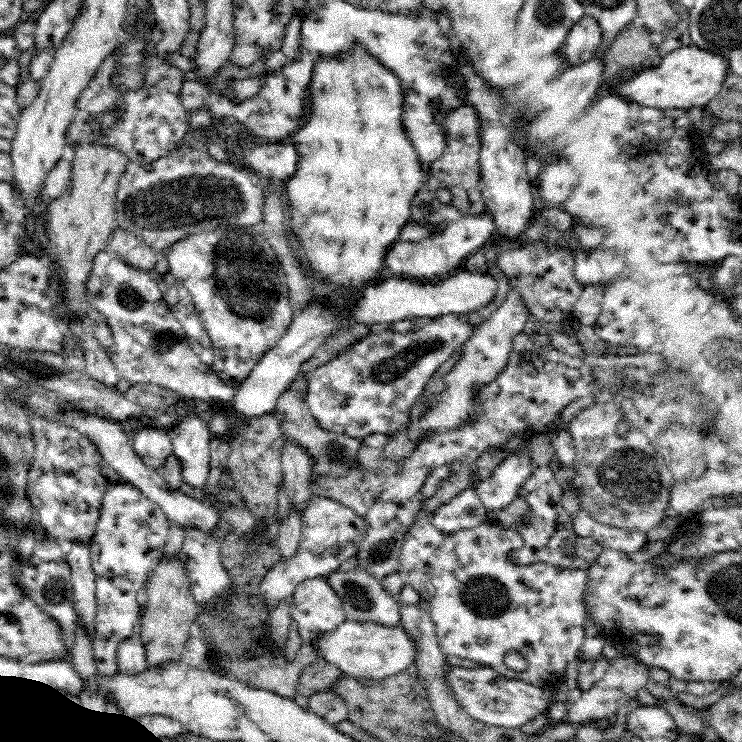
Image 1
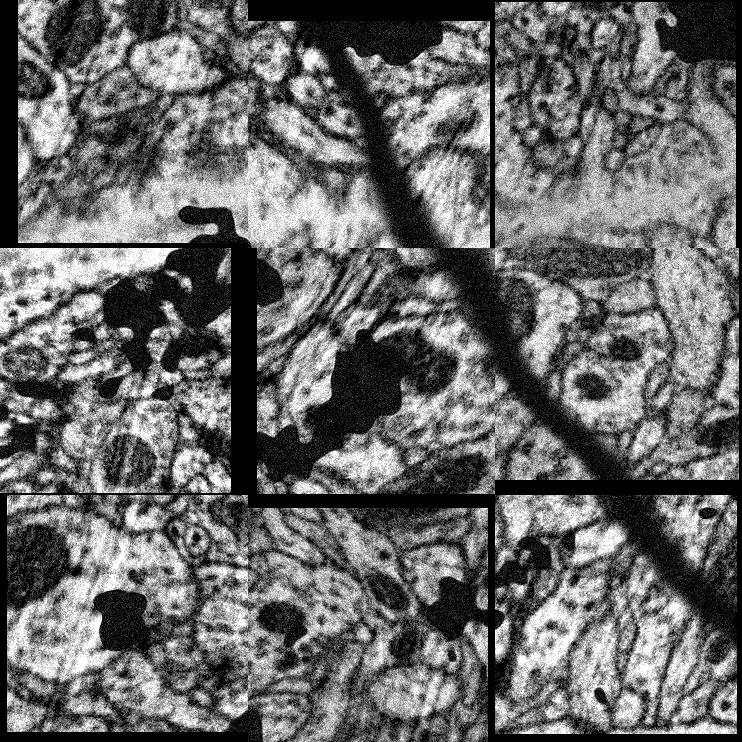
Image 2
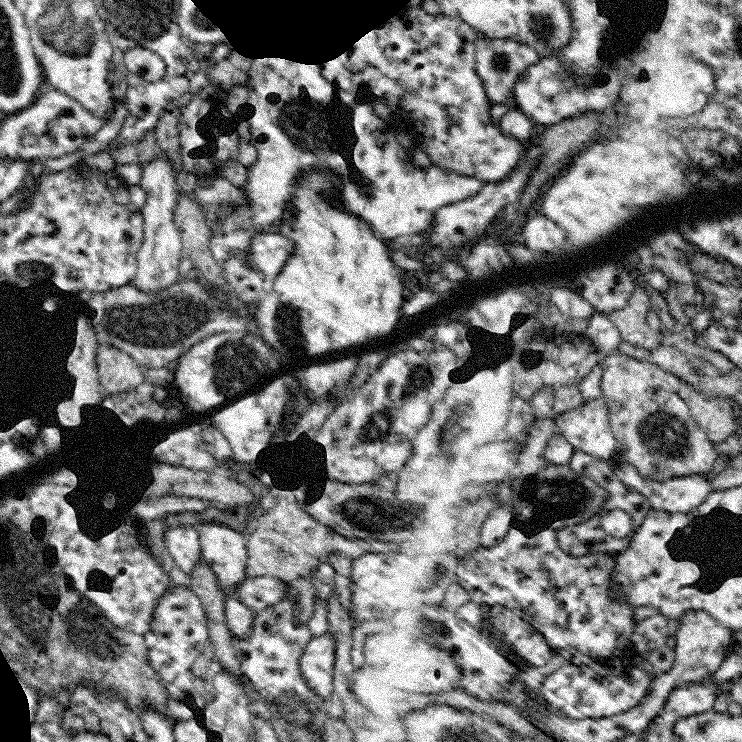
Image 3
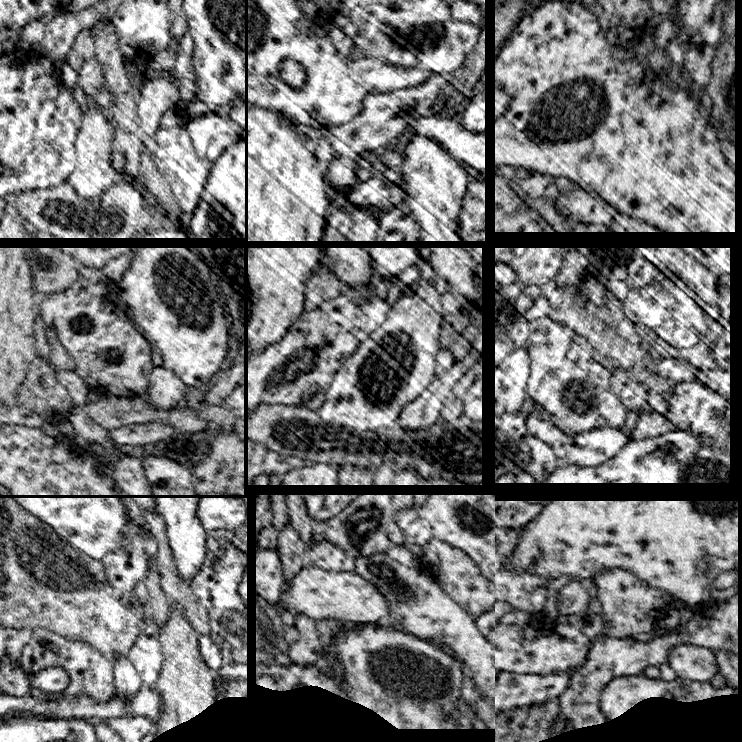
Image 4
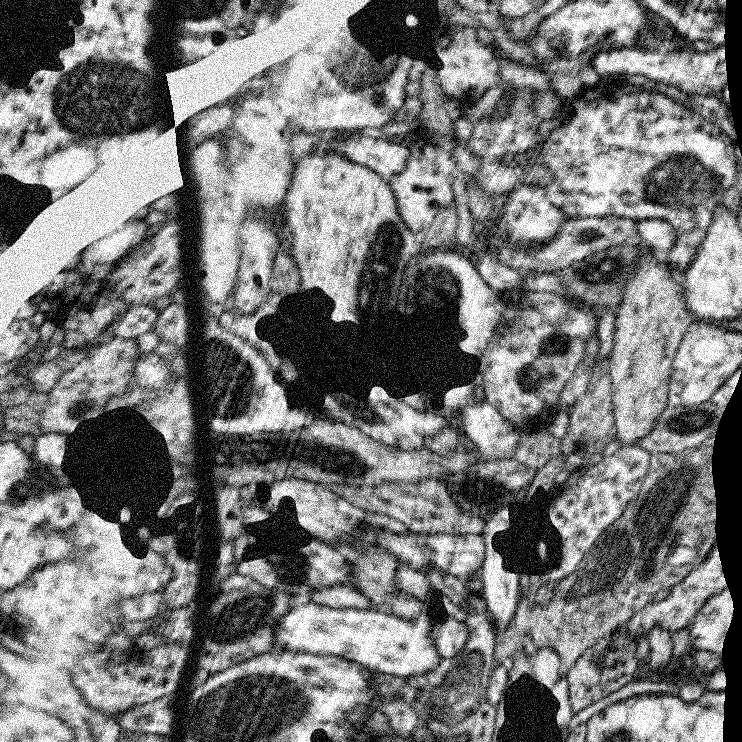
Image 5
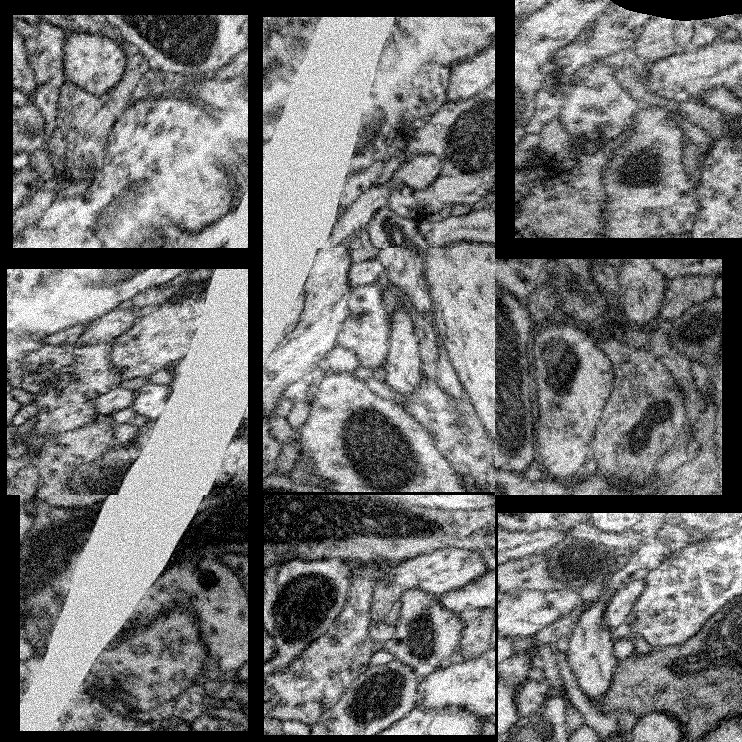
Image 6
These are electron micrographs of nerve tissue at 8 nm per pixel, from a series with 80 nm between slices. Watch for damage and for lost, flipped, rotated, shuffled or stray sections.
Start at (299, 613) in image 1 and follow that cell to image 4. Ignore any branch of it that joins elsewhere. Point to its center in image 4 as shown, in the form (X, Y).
(325, 556)

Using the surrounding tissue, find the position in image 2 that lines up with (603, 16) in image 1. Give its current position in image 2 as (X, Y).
(253, 31)

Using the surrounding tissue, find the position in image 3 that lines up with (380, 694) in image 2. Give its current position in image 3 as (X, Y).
(462, 669)

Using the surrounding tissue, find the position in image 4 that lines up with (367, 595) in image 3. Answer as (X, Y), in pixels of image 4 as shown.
(315, 506)

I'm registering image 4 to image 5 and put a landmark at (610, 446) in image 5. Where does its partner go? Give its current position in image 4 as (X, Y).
(26, 419)

